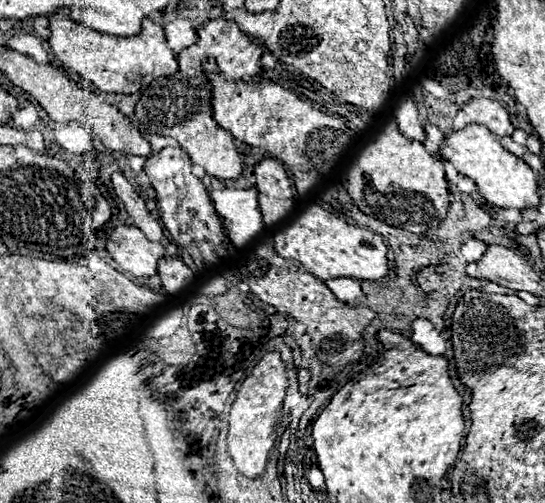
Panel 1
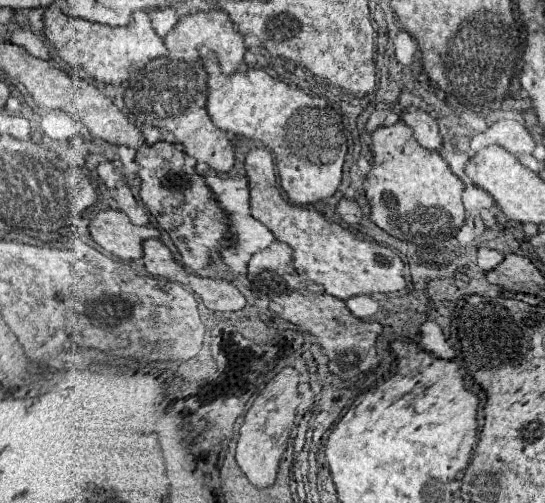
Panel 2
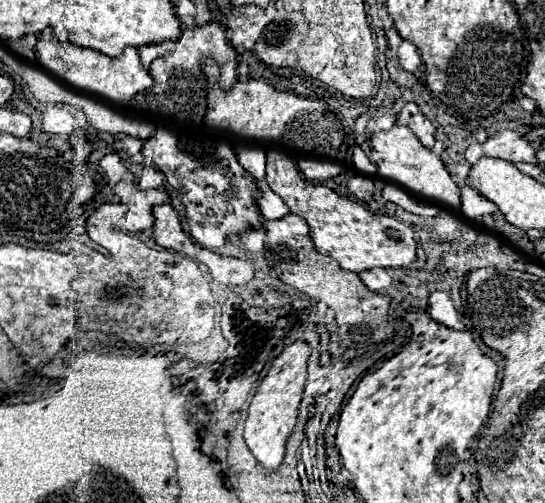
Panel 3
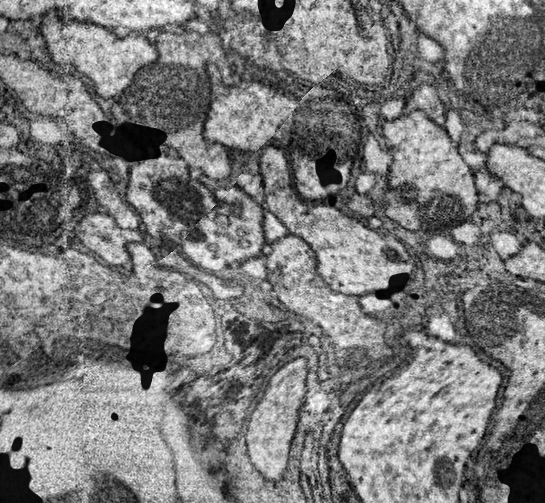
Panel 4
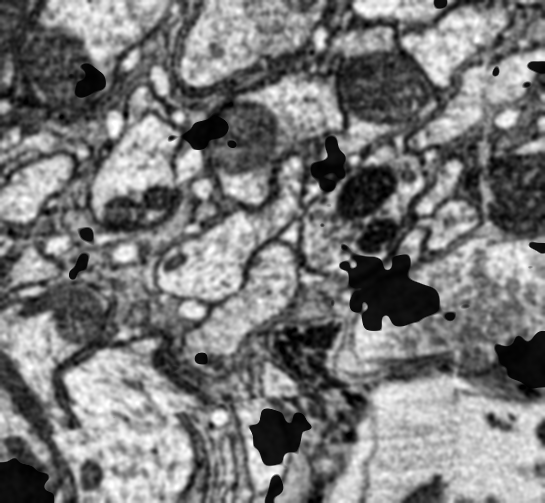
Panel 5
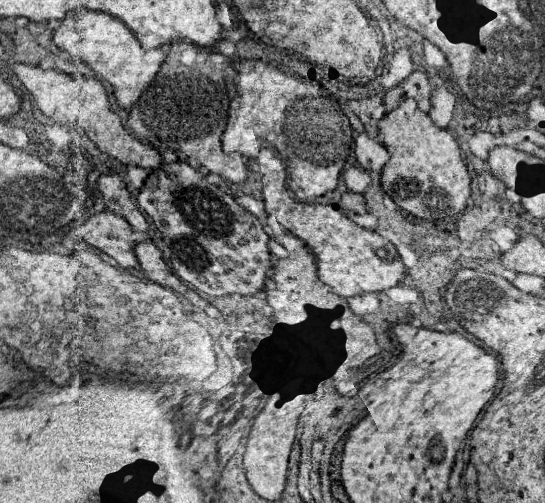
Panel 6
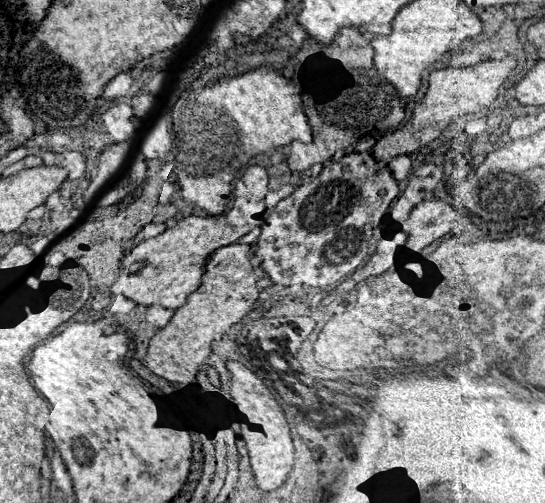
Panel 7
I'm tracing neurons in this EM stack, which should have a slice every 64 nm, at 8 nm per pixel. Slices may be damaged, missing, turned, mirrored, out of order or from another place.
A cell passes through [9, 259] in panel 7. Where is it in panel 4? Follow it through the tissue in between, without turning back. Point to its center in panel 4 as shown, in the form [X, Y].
[534, 262]

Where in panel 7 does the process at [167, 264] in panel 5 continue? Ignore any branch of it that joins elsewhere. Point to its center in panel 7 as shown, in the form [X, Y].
[162, 270]

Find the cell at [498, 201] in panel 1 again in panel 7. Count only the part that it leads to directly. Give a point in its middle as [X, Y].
[4, 207]

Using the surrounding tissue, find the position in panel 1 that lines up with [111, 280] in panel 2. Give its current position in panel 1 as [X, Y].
[129, 299]

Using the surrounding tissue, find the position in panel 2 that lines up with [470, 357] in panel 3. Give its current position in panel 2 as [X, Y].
[459, 384]

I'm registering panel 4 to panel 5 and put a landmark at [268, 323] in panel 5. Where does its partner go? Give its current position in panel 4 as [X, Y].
[300, 318]

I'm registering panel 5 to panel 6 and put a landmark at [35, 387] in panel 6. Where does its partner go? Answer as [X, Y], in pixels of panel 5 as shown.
[497, 377]

